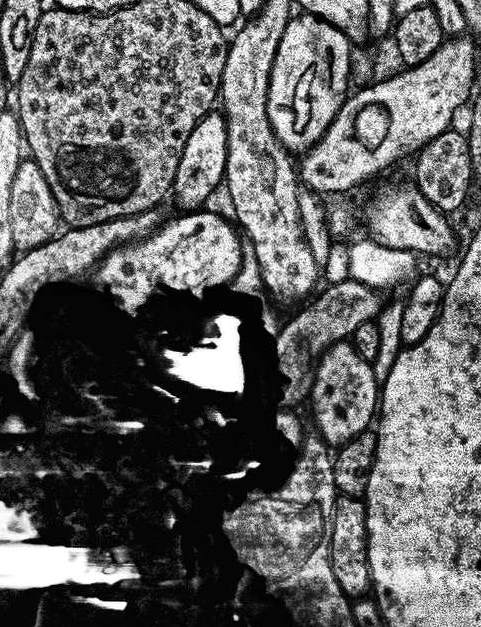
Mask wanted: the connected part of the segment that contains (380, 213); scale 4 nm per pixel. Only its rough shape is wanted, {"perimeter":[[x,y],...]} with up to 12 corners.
{"perimeter":[[417,186],[392,187],[366,213],[394,249],[446,255],[454,231]]}

